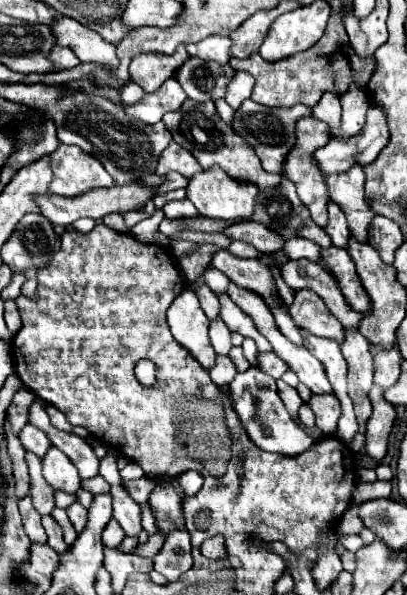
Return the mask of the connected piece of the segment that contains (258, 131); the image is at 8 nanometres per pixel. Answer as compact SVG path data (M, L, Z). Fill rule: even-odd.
M245 99L243 105L237 109L237 113L233 115L231 125L235 127L237 133L241 133L245 137L247 145L251 145L255 149L255 153L261 159L263 169L269 173L279 173L283 155L287 155L287 147L291 147L291 143L295 143L295 119L299 119L303 115L311 115L311 109L309 107L273 109L273 107L263 107L251 99Z

